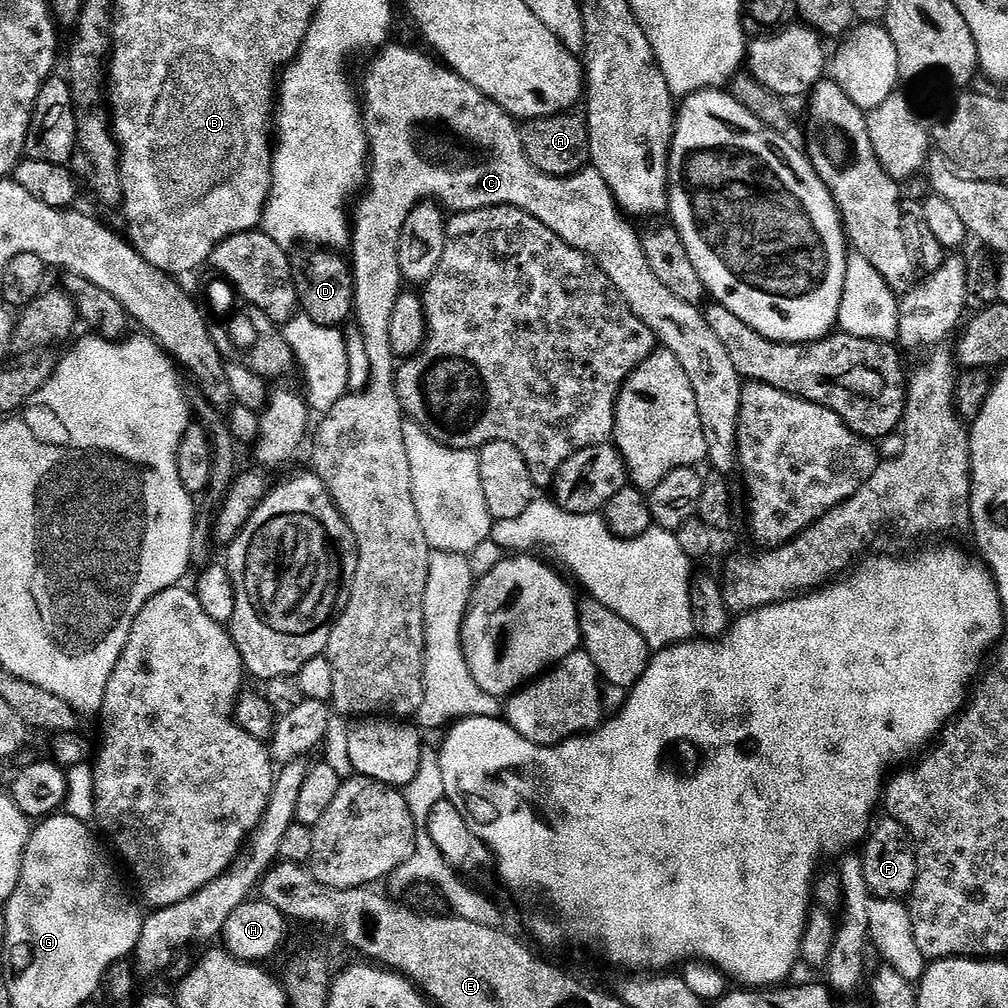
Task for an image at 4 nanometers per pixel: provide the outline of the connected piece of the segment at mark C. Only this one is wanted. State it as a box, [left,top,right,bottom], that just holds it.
[311,42,742,718]

